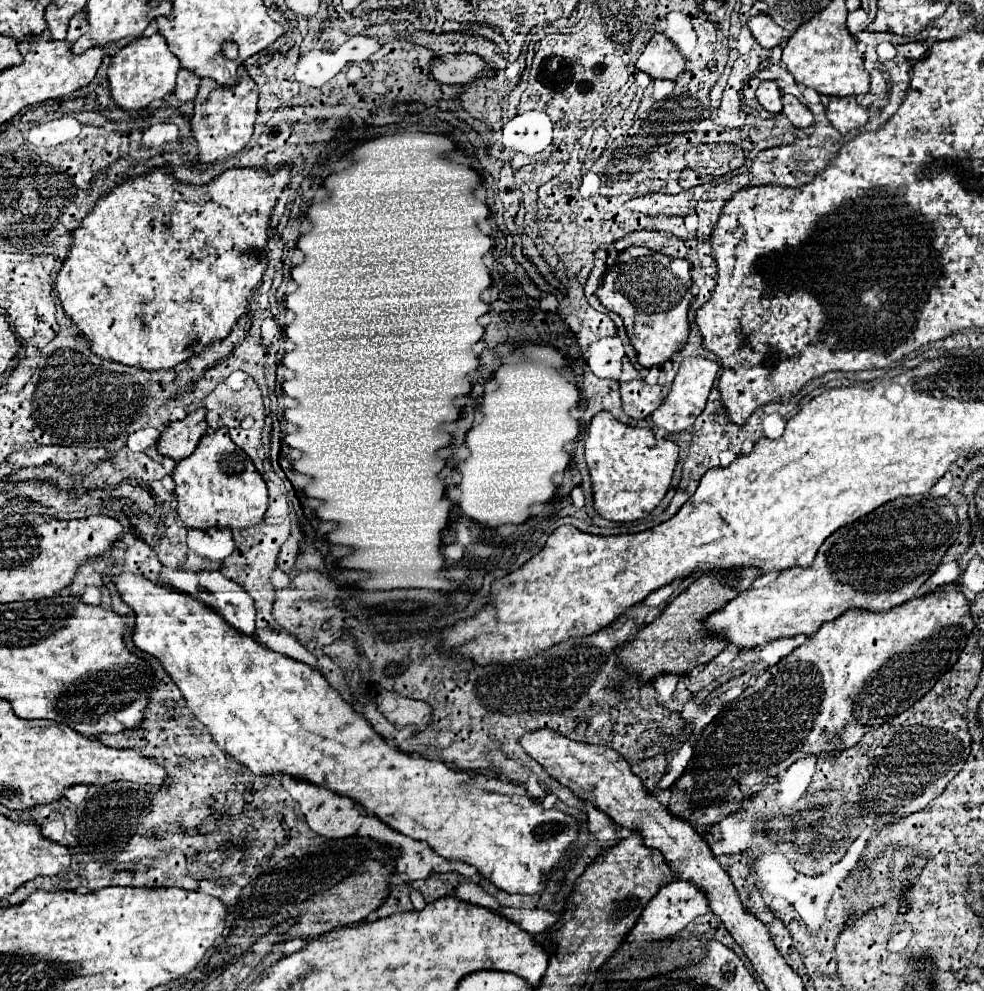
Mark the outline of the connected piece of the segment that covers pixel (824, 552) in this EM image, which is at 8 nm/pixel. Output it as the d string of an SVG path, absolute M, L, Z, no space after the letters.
M930 494L896 498L876 508L874 512L866 514L864 518L836 530L820 546L812 566L788 568L770 586L758 590L746 590L744 594L738 594L722 610L706 618L706 628L714 632L724 632L724 638L738 648L754 648L776 638L798 636L798 634L810 636L820 628L820 624L838 618L850 608L862 608L872 612L890 610L916 596L918 588L934 574L946 550L958 538L958 532L960 526L958 526L956 510L946 498L936 498Z

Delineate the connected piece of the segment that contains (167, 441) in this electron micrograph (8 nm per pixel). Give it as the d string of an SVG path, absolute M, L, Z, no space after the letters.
M198 408L190 412L184 420L170 422L156 442L156 448L162 456L168 456L172 460L182 460L190 456L198 444L198 440L206 434L208 424L204 420L206 410Z

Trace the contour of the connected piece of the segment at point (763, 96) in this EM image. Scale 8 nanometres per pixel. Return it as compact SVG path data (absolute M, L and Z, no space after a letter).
M764 80L760 84L760 88L756 90L756 98L764 106L764 110L768 110L772 114L778 114L782 110L782 100L780 100L782 92L780 92L778 84L772 80Z

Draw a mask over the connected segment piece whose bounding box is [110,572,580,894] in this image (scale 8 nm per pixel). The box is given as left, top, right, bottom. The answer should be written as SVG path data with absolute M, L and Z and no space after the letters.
M122 572L122 574L114 574L110 576L110 580L114 582L114 586L118 588L118 594L122 598L124 604L128 604L132 610L134 610L134 616L136 616L136 622L134 622L134 630L132 630L132 642L138 650L154 656L160 660L162 668L170 674L170 678L176 682L176 686L182 690L184 698L186 698L186 704L188 708L194 712L194 716L210 730L210 734L214 736L214 742L224 750L228 752L234 760L238 760L240 764L248 766L254 774L292 774L300 780L306 780L310 784L316 784L316 786L322 786L322 788L328 788L328 790L334 790L338 794L344 794L344 796L350 796L352 800L360 802L368 812L374 812L382 822L386 822L390 828L394 828L396 832L404 834L404 836L410 836L414 840L424 840L430 844L430 848L448 858L448 860L460 860L460 862L466 862L466 864L472 864L478 868L478 872L488 878L496 888L508 892L508 894L538 894L544 890L544 884L542 884L542 874L550 872L558 860L566 854L568 846L572 844L572 840L576 840L578 836L578 828L580 828L580 822L574 820L572 816L566 816L564 812L560 810L544 810L542 804L538 804L536 800L532 800L526 792L526 788L522 784L516 784L516 782L504 782L500 778L494 778L486 772L478 772L478 776L470 776L468 772L464 770L452 770L448 768L444 762L438 762L438 760L424 760L422 756L410 756L410 754L404 754L396 748L390 748L374 730L372 726L368 724L368 720L362 716L362 714L356 714L352 710L352 706L348 702L344 702L340 698L340 694L326 682L326 678L316 670L316 668L310 668L298 660L292 660L284 654L278 654L274 650L270 650L268 646L260 644L254 636L246 636L242 632L238 632L236 628L232 628L214 608L210 608L208 604L184 594L184 592L178 592L174 588L168 588L168 586L162 586L162 584L154 584L150 580L146 580L144 576L138 576L138 574L132 574L132 572Z

